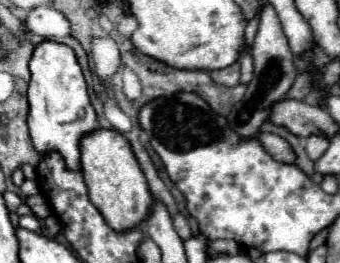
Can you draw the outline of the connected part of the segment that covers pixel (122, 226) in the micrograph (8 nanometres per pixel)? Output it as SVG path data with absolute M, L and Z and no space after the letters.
M95 130L93 134L85 136L81 140L81 164L89 198L115 232L129 232L129 228L145 224L153 196L129 142L117 130Z

